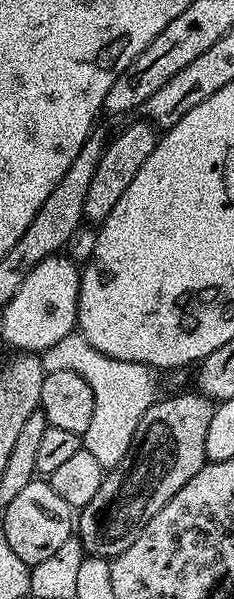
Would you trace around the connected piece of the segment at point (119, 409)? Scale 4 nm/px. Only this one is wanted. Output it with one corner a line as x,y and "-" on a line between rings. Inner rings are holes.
78,331
65,334
61,342
49,346
49,350
41,353
41,359
44,373
73,370
81,374
85,382
89,382
89,390
93,390
93,419
89,422
89,430
85,430
81,438
81,447
89,450
89,454
93,454
93,458
101,462
103,469
115,468
117,462
125,458
133,442
133,434
145,414
149,403
147,395
151,392
150,386
135,373
138,372
135,370
123,370
127,372
119,372
116,376
107,376
103,380
105,358
97,349
89,346
89,342
79,335

